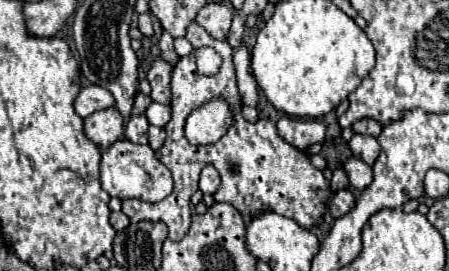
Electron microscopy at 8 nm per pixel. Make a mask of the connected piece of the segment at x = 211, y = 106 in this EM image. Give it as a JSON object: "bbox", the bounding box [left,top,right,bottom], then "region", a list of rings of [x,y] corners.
{"bbox":[185,97,233,145],"region":[[[215,97],[195,109],[185,123],[185,137],[191,145],[215,143],[233,125],[233,107],[227,99]]]}

